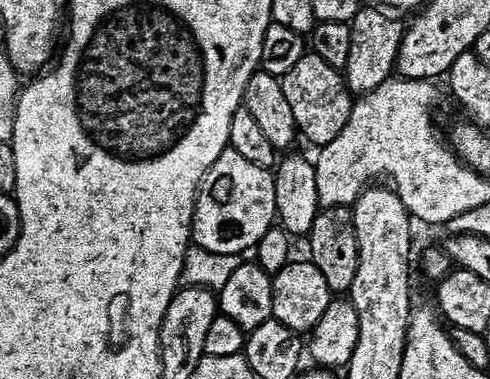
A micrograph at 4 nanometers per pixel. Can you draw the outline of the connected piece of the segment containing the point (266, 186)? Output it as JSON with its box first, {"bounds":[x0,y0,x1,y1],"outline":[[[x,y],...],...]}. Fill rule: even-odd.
{"bounds":[190,149,275,254],"outline":[[[227,149],[216,156],[212,168],[202,177],[198,185],[198,195],[194,201],[194,219],[190,225],[193,245],[208,248],[208,252],[242,254],[246,249],[257,247],[260,236],[268,232],[275,221],[274,212],[274,176],[267,167],[251,164],[244,160],[240,152]]]}

